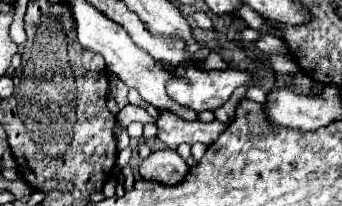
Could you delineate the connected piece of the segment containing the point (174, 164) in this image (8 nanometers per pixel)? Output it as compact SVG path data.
M155 150L149 158L141 160L139 174L145 180L155 180L165 186L175 186L187 176L187 162L177 154L177 150Z

